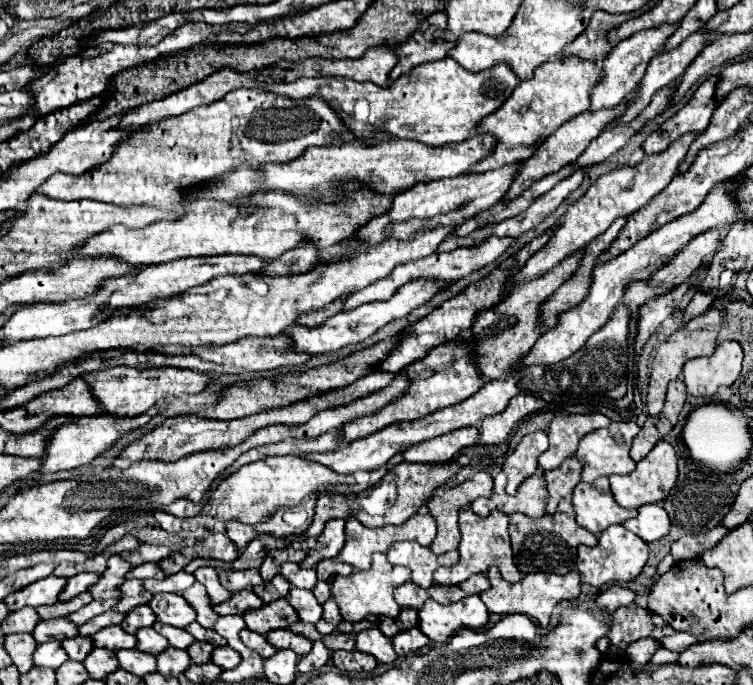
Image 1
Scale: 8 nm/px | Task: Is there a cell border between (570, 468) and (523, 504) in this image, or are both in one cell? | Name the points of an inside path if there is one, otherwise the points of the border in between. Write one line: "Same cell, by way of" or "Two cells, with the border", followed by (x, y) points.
Two cells, with the border (540, 473), (543, 476), (543, 479), (545, 480), (545, 485), (548, 491), (548, 499), (545, 507), (547, 513)

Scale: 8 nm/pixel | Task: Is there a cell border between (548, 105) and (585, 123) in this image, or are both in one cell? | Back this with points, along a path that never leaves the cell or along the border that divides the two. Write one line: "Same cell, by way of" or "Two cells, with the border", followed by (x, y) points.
Two cells, with the border (540, 145), (550, 134), (559, 130), (560, 126), (565, 125), (566, 122), (572, 121), (572, 118), (586, 113), (590, 109)

